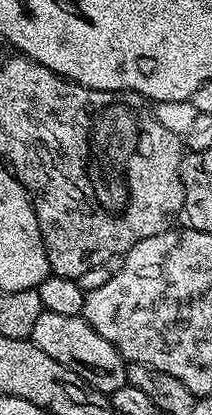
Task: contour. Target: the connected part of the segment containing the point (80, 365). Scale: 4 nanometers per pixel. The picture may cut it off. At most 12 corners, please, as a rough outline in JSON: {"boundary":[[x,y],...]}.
{"boundary":[[43,311],[42,353],[112,396],[128,363],[79,315]]}

